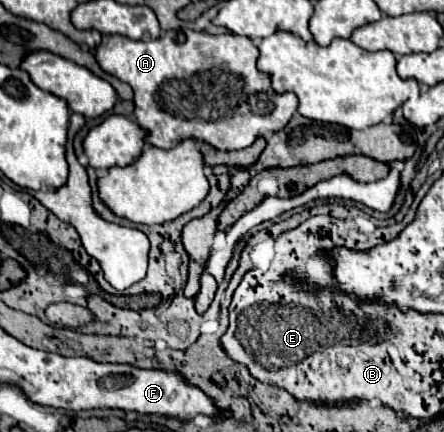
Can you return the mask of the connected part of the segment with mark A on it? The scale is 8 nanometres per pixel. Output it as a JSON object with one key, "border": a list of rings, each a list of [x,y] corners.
{"border":[[[188,28],[168,30],[158,40],[152,40],[152,42],[136,42],[136,40],[130,40],[130,38],[120,36],[120,34],[104,34],[102,44],[96,48],[96,62],[100,64],[100,68],[132,86],[132,90],[134,90],[134,118],[136,118],[138,126],[146,132],[144,140],[156,148],[174,148],[174,144],[190,138],[190,140],[206,142],[206,144],[214,146],[216,150],[242,150],[242,148],[248,148],[256,138],[282,130],[288,124],[288,120],[292,118],[292,114],[296,112],[298,98],[294,94],[276,94],[270,86],[270,80],[256,70],[256,60],[258,60],[258,48],[254,46],[254,42],[248,36],[238,36],[238,34],[230,34],[230,32],[222,34],[222,36],[210,36],[210,34],[194,32]]]}

